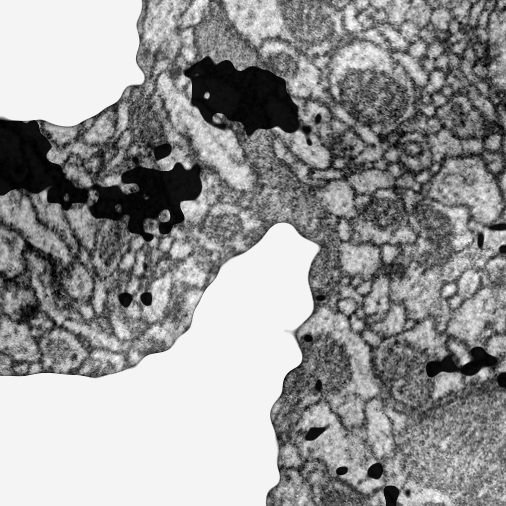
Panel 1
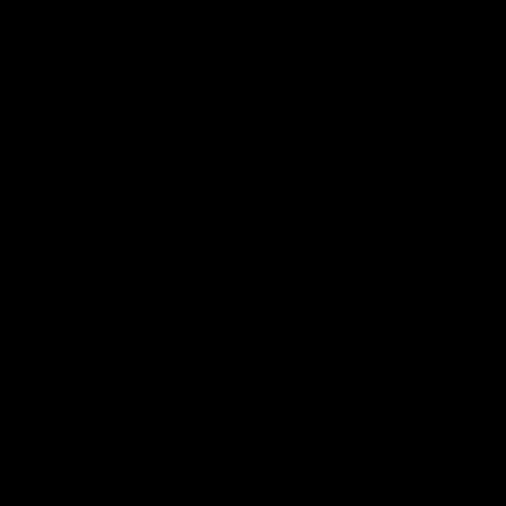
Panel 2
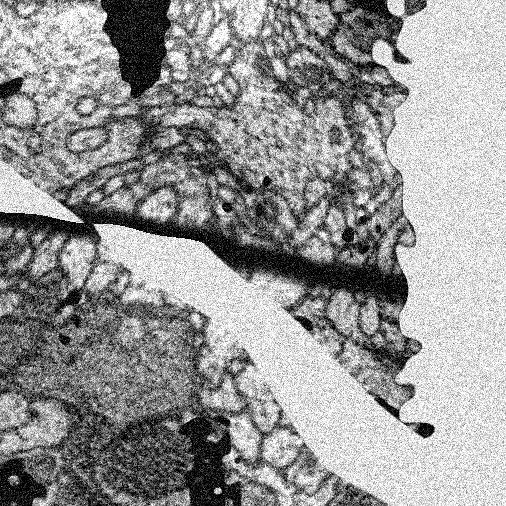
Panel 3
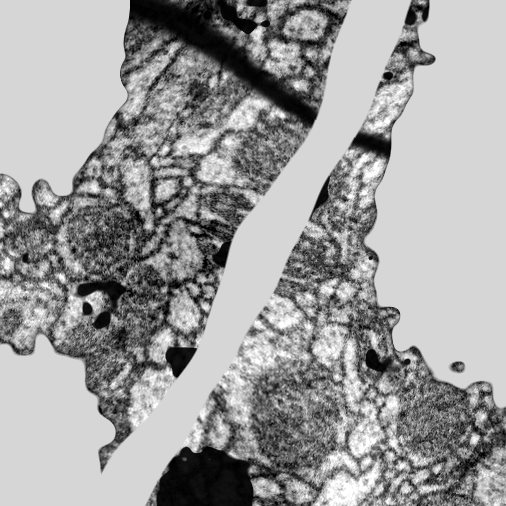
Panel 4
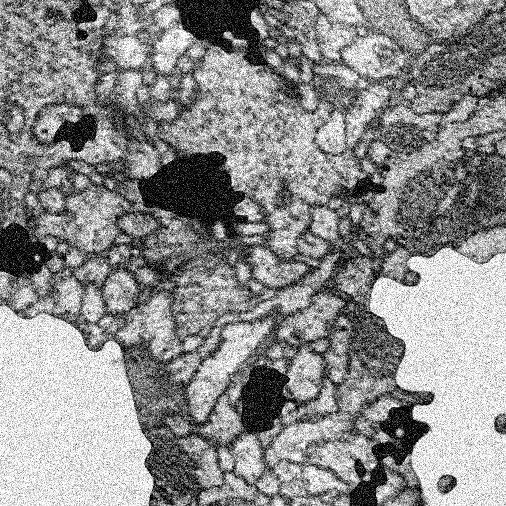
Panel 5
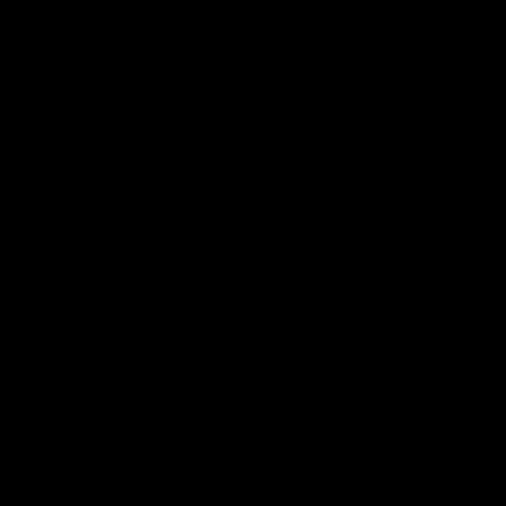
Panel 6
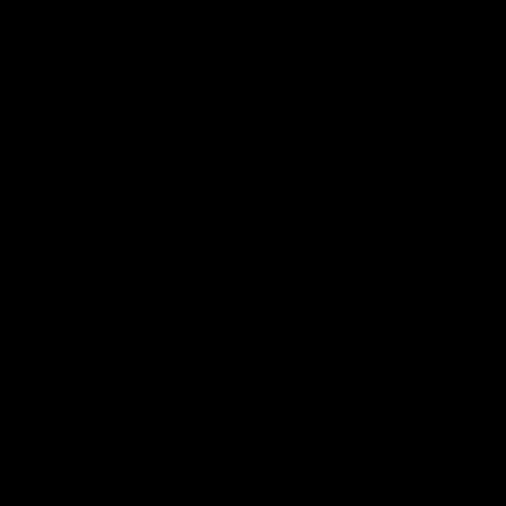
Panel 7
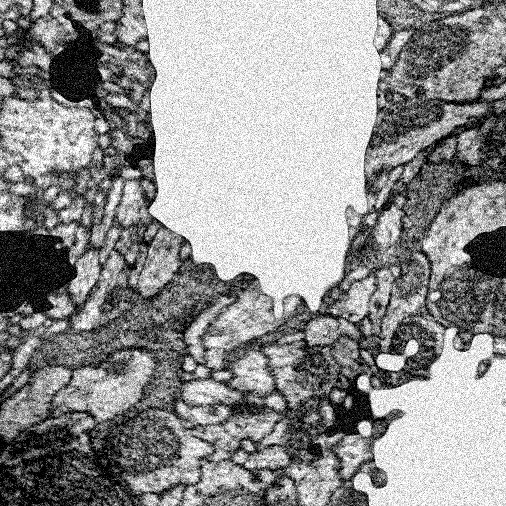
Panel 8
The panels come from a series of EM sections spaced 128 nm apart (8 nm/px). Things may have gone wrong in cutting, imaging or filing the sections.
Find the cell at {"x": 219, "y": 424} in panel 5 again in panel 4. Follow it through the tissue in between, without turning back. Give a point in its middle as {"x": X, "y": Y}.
{"x": 182, "y": 311}

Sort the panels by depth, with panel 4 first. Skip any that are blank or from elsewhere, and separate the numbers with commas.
4, 1, 8, 3, 5

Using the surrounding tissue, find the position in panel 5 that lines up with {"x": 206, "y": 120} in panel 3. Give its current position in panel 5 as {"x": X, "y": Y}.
{"x": 173, "y": 124}

